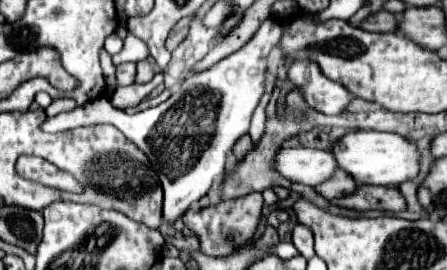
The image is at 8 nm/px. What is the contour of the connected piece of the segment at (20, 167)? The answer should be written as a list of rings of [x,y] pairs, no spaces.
[[[22,155],[18,157],[16,163],[16,171],[32,181],[56,187],[56,189],[64,189],[64,191],[72,191],[72,193],[82,193],[84,185],[76,181],[76,177],[70,177],[66,171],[60,171],[58,167],[50,165],[48,161],[34,157],[34,155]]]

